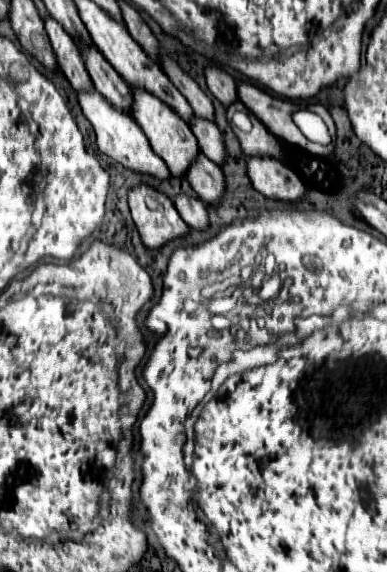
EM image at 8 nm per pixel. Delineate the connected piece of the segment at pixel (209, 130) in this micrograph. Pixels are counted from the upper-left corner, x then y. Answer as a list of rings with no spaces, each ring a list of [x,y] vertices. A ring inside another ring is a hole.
[[[192,115],[188,125],[190,125],[192,133],[196,135],[198,145],[204,151],[204,155],[208,159],[214,159],[214,163],[222,165],[224,163],[224,143],[222,143],[222,135],[220,135],[218,127],[212,121],[202,119],[198,115]]]

